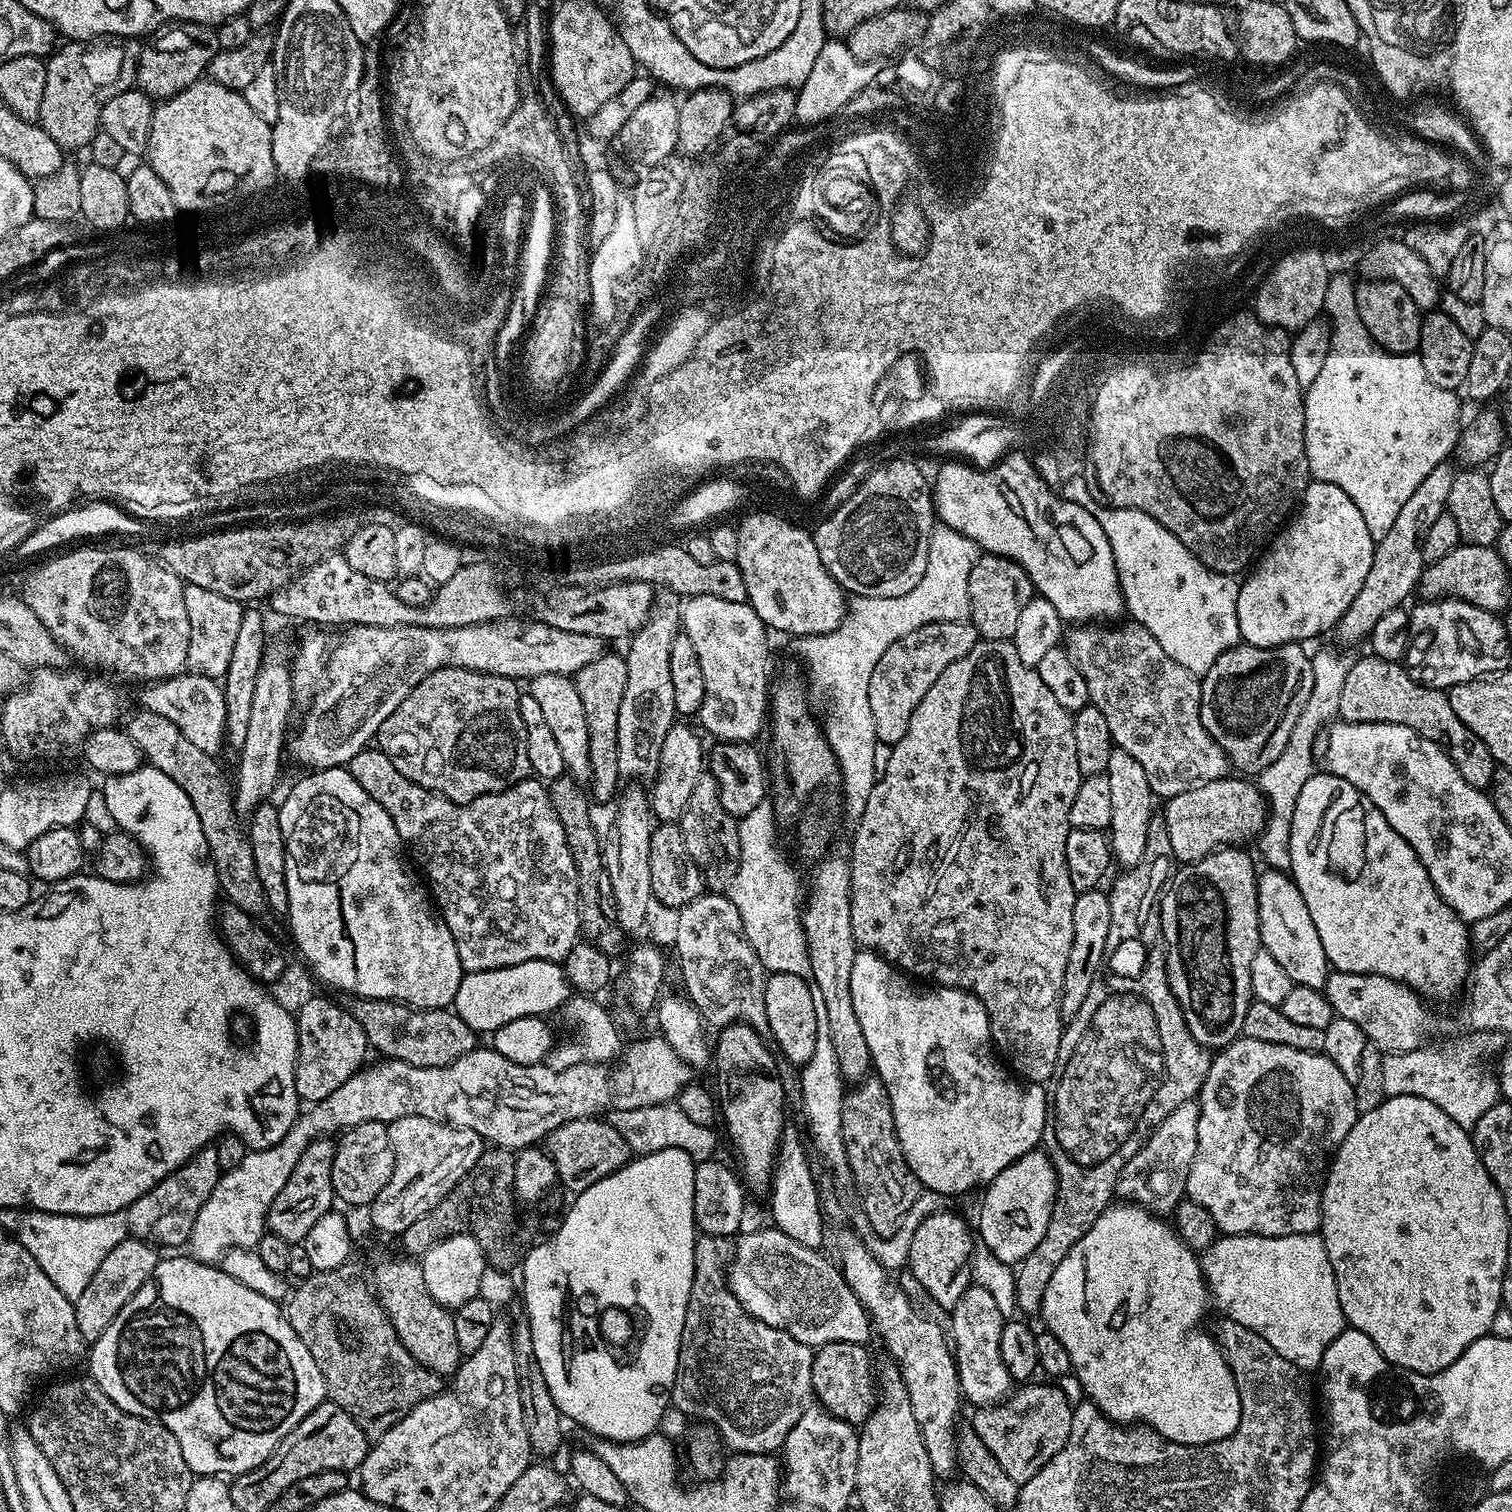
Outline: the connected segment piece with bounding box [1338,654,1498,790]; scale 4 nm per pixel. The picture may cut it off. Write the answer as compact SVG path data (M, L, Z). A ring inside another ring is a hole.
M1365 654L1352 665L1350 674L1346 674L1346 683L1342 689L1339 719L1350 722L1378 722L1379 724L1397 724L1410 726L1422 738L1432 740L1440 745L1443 752L1454 762L1454 766L1470 782L1470 786L1481 790L1492 783L1497 770L1497 763L1486 750L1486 742L1475 736L1467 726L1454 714L1447 695L1441 689L1427 688L1418 683L1409 674L1403 663L1383 660L1371 654Z

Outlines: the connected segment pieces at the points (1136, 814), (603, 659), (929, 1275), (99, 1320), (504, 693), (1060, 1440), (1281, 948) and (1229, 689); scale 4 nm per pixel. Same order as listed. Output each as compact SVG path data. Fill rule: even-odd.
M1113 747L1106 775L1110 778L1110 826L1107 831L1110 833L1112 855L1115 863L1127 870L1138 863L1142 850L1146 850L1146 834L1154 815L1154 797L1142 765L1121 748Z
M606 650L594 662L586 662L574 673L574 679L586 714L586 730L590 730L590 792L593 797L611 801L622 784L618 770L618 709L622 707L622 694L626 694L626 659L621 653L619 656Z
M954 1210L930 1214L914 1231L914 1242L910 1242L910 1254L906 1268L926 1286L927 1293L934 1301L946 1309L958 1306L958 1298L968 1289L970 1283L969 1264L971 1262L974 1232Z
M129 1236L106 1254L104 1261L98 1266L97 1273L90 1278L89 1285L74 1302L78 1330L81 1331L85 1343L96 1341L117 1316L118 1310L152 1276L154 1266L160 1259L160 1254L156 1251L158 1250L155 1245Z
M439 668L434 670L432 674L426 674L426 678L422 678L422 682L418 682L410 690L410 694L406 694L406 700L398 706L398 710L394 710L394 714L390 714L390 718L386 718L386 722L382 722L382 726L376 731L375 743L380 751L386 754L386 758L390 758L390 762L394 762L394 767L398 769L398 774L402 774L402 778L410 778L410 782L414 782L431 792L442 794L456 804L468 804L474 798L487 792L506 790L532 776L530 754L526 754L526 726L522 726L522 714L520 713L522 692L521 689L516 689L516 684L517 681L511 676L495 676L489 672L475 672L469 668Z
M1028 1382L1023 1386L1017 1387L1007 1398L1000 1401L999 1404L984 1406L979 1409L980 1412L973 1420L970 1420L970 1427L986 1442L986 1450L998 1458L998 1466L1010 1474L1010 1478L1016 1484L1025 1484L1058 1450L1066 1446L1066 1438L1070 1438L1070 1422L1072 1421L1073 1401L1068 1401L1068 1396L1060 1388L1055 1388L1055 1383L1044 1382L1048 1384L1036 1384L1037 1382Z
M1275 870L1261 871L1256 877L1256 889L1258 918L1255 923L1260 927L1263 951L1281 964L1293 984L1323 989L1330 971L1326 950L1322 950L1322 938L1318 938L1318 930L1314 930L1314 918L1310 918L1310 910L1306 910L1306 898L1302 898L1291 875Z
M1243 642L1235 648L1228 648L1210 666L1210 670L1200 681L1200 713L1202 726L1218 742L1218 746L1228 755L1229 765L1237 773L1258 774L1266 770L1282 754L1286 747L1286 738L1290 738L1290 730L1294 730L1294 722L1298 722L1298 714L1302 714L1302 706L1306 706L1306 698L1310 698L1310 690L1314 690L1314 670L1311 655L1303 652L1299 643L1279 644L1276 648L1259 648Z

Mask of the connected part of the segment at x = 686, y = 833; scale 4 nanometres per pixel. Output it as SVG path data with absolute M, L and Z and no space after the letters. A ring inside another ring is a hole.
M705 770L698 778L678 823L682 838L686 838L686 850L690 850L690 858L694 858L702 874L705 889L712 894L727 893L730 882L734 882L734 874L738 874L740 861L738 820L729 814L726 806L722 806L722 794L718 794L718 778L714 778L711 770Z

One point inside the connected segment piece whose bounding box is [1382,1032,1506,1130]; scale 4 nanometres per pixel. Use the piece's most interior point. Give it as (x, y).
(1459, 1083)

